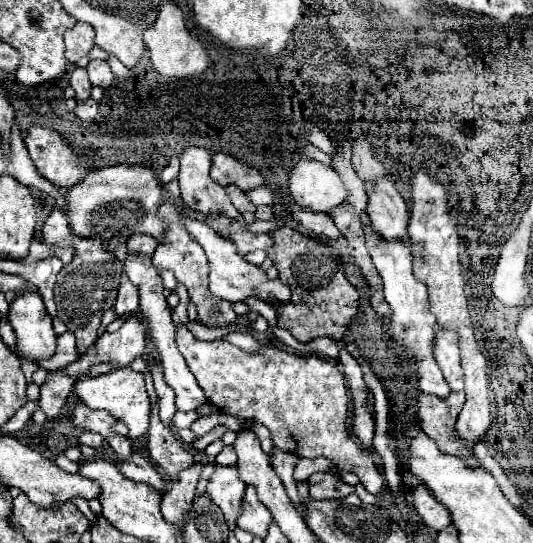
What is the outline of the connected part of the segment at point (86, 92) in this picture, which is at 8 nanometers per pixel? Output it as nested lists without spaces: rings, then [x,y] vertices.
[[[74,68],[68,82],[70,82],[70,86],[72,86],[74,92],[76,92],[76,102],[86,102],[86,100],[90,98],[92,84],[90,84],[90,80],[88,80],[86,68]]]

